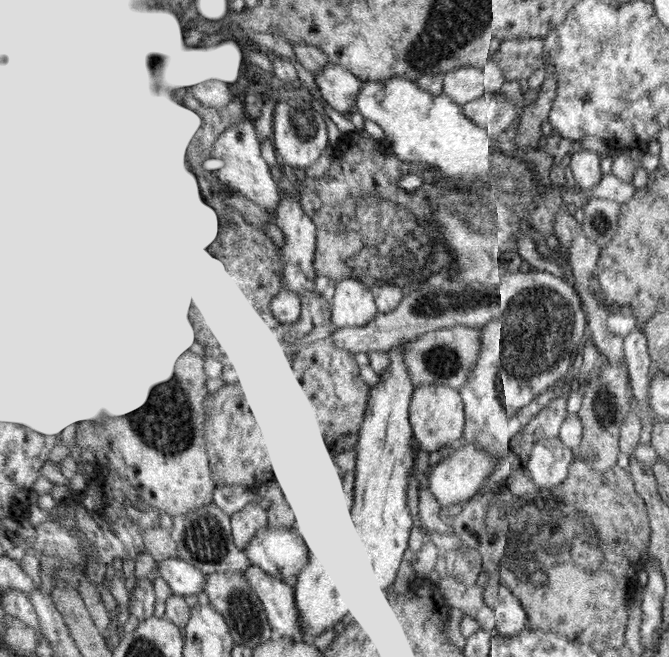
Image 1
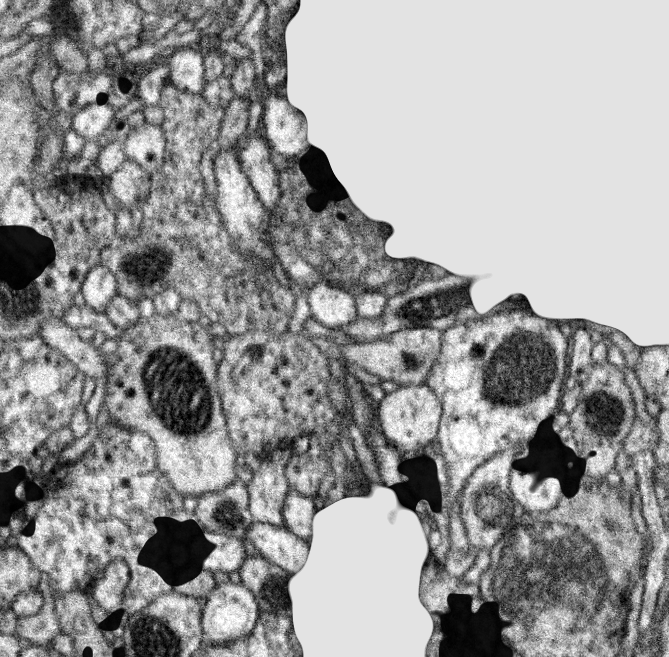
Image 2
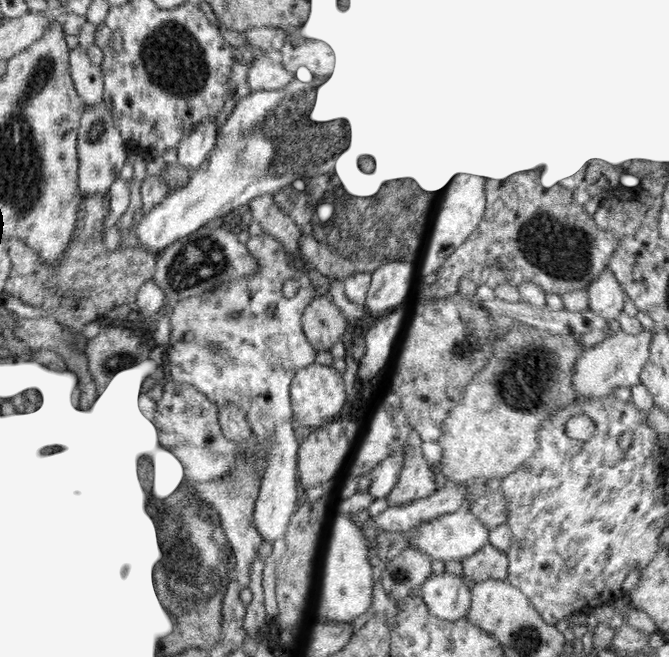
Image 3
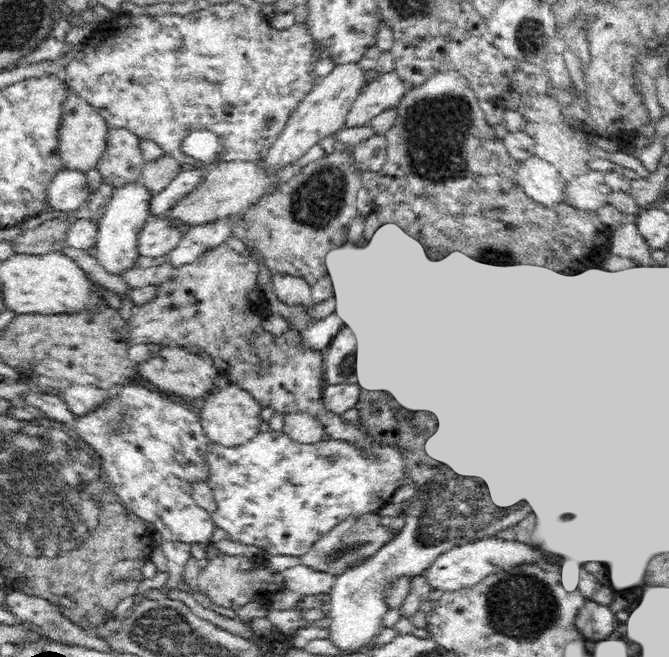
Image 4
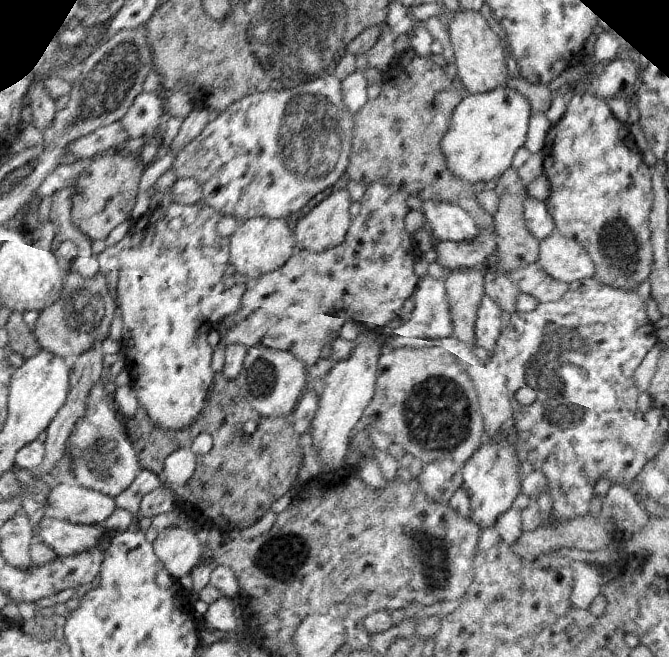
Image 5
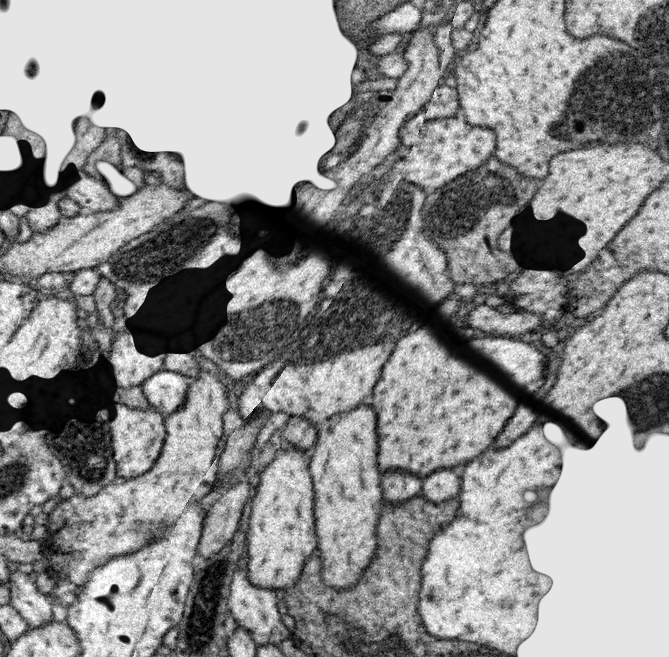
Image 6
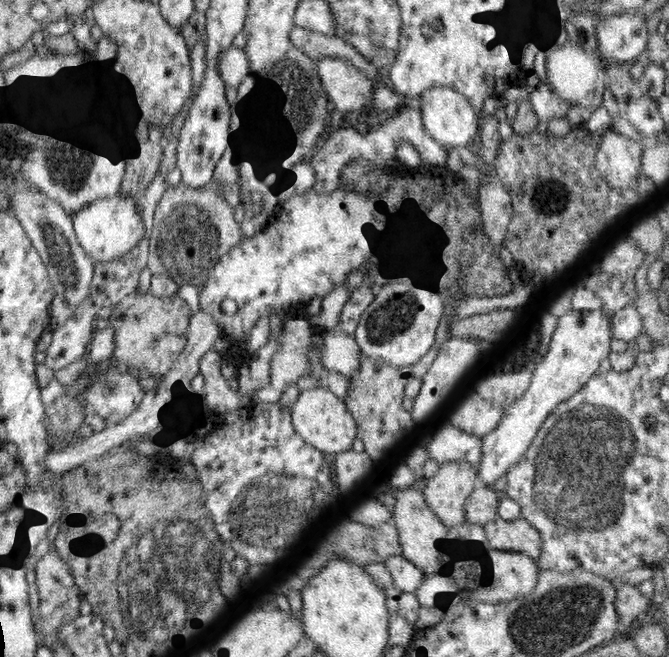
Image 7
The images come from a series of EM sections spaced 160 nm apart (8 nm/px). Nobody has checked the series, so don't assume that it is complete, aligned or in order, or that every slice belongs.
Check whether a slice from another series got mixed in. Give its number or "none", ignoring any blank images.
6

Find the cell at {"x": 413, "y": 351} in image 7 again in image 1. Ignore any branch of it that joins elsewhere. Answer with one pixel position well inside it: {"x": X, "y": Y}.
{"x": 353, "y": 304}

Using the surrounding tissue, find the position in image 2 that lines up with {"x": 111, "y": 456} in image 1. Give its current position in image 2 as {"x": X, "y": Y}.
{"x": 124, "y": 435}

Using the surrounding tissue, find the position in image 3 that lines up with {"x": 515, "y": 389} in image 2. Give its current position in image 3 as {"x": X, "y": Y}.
{"x": 219, "y": 363}

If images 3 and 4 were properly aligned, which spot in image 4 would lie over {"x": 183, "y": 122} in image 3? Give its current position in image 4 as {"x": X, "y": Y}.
{"x": 467, "y": 587}

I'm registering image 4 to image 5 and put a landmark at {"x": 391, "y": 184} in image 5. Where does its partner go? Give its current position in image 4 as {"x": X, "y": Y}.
{"x": 113, "y": 324}

